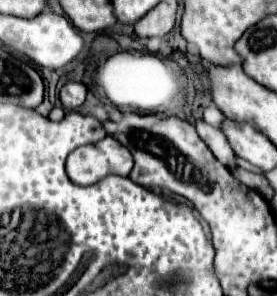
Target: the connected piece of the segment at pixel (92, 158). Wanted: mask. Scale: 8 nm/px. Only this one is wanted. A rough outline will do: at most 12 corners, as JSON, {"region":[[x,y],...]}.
{"region":[[114,138],[76,148],[66,160],[74,184],[128,176],[132,154]]}

